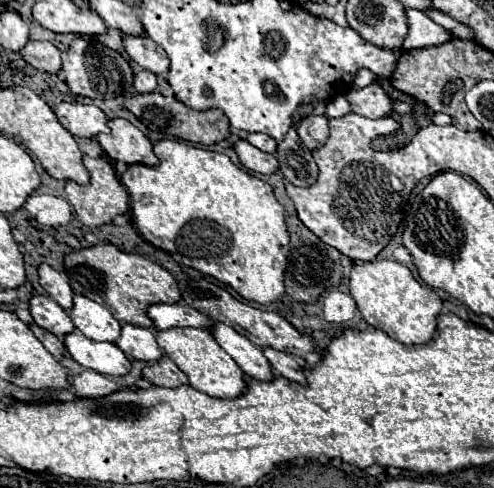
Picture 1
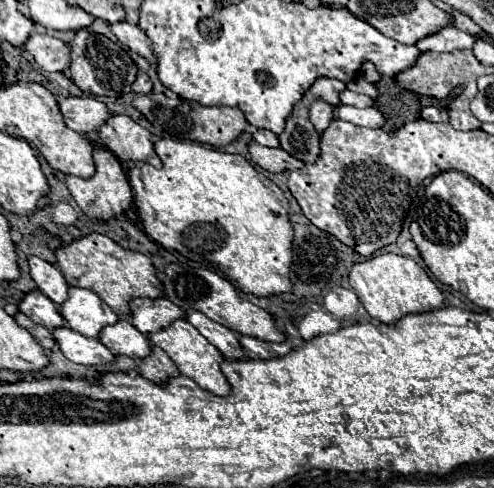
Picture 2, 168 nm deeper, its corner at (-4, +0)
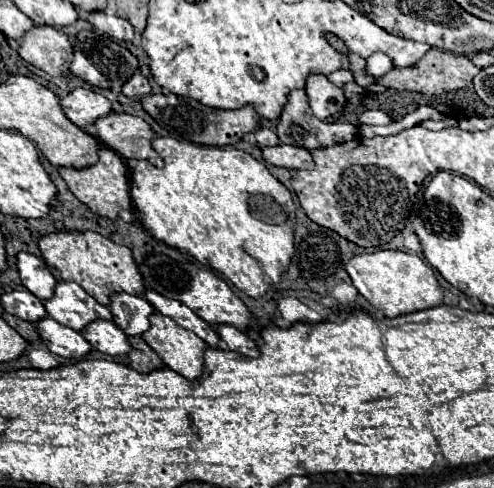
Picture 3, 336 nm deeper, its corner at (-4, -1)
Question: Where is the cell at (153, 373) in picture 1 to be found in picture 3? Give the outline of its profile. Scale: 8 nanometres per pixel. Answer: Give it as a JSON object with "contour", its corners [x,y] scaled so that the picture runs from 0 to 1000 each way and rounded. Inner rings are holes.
{"contour":[[[261,691],[261,703],[269,711],[269,719],[257,727],[261,732],[261,748],[281,760],[281,764],[306,764],[318,756],[330,756],[334,744],[326,740],[326,732],[281,691]]]}

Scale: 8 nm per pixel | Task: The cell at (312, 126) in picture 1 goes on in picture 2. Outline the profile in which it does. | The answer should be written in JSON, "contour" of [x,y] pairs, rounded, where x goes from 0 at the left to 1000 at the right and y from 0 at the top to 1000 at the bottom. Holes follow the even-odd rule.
{"contour":[[[638,205],[630,213],[630,250],[642,262],[642,270],[654,270],[670,254],[674,238],[678,238],[678,221],[666,209]]]}

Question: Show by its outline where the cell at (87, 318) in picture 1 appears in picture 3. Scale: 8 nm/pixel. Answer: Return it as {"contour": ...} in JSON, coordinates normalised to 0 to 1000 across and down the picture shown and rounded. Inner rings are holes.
{"contour":[[[144,576],[115,580],[107,613],[91,617],[91,633],[103,654],[152,678],[168,678],[180,662],[196,654],[229,654],[221,629],[196,621],[180,600],[172,600],[172,592],[148,584]]]}

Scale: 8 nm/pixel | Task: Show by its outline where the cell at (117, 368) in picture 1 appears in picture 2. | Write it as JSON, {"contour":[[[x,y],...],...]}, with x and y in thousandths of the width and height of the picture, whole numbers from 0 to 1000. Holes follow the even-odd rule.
{"contour":[[[136,668],[111,672],[107,693],[119,705],[128,730],[152,746],[200,750],[229,738],[229,725],[196,693],[176,693]]]}

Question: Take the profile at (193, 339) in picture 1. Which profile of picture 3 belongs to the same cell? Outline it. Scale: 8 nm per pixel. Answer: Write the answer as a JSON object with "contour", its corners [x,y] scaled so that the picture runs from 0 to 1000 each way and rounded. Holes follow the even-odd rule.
{"contour":[[[310,641],[306,670],[285,691],[342,756],[358,760],[383,781],[407,773],[419,703],[391,678],[362,670],[346,650]]]}

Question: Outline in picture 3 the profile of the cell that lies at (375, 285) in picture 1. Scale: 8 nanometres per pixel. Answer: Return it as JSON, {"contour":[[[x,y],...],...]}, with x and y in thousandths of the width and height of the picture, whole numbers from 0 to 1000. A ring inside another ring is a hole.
{"contour":[[[759,514],[739,523],[719,523],[706,543],[702,559],[719,584],[719,592],[779,650],[808,650],[820,641],[885,629],[897,621],[897,600],[889,580],[872,555],[844,523],[820,514]]]}

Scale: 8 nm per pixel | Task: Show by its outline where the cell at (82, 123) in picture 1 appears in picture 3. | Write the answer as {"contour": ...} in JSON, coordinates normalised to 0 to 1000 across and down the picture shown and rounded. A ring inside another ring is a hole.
{"contour":[[[156,178],[140,195],[132,195],[123,203],[123,219],[136,244],[156,260],[172,260],[196,248],[200,240],[225,232],[225,207],[217,199],[209,199],[188,182],[168,182],[168,178]]]}

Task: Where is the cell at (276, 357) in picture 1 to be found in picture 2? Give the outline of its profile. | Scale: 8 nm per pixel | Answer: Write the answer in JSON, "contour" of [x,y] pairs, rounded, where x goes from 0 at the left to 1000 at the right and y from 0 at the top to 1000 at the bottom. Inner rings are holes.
{"contour":[[[484,684],[484,701],[504,725],[512,725],[528,738],[549,734],[549,705],[545,701],[532,701],[532,697],[520,697],[520,693],[508,693],[508,689],[488,689],[488,684]]]}

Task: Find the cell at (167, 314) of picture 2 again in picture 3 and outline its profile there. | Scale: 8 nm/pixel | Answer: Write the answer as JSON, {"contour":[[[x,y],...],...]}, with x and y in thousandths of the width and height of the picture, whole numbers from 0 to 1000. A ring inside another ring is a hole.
{"contour":[[[237,600],[221,625],[225,641],[229,641],[229,658],[257,682],[257,686],[289,686],[302,674],[302,650],[314,637],[314,629],[294,613],[294,609],[277,609],[277,605],[261,605],[261,600]]]}

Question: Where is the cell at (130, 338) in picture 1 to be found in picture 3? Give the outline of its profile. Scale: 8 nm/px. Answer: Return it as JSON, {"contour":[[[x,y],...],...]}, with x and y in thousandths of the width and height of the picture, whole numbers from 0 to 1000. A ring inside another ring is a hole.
{"contour":[[[188,658],[188,666],[176,666],[164,682],[188,715],[217,727],[257,727],[269,715],[253,678],[229,658]]]}

